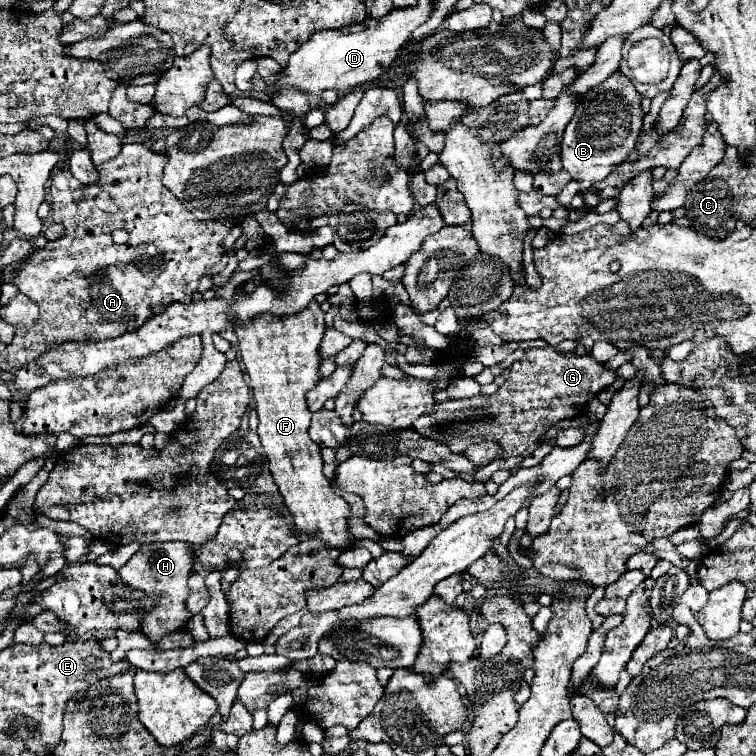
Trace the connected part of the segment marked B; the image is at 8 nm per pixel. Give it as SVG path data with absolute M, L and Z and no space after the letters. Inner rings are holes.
M621 72L611 74L605 82L585 92L571 122L565 128L561 142L561 164L579 182L579 194L583 196L595 182L607 178L619 164L623 164L641 134L643 110L641 94L631 86Z

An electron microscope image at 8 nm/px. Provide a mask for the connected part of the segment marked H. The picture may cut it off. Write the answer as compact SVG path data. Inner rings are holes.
M153 542L153 544L143 544L139 548L139 552L135 552L129 562L119 570L119 576L123 578L123 582L127 582L127 586L135 588L135 590L143 590L145 594L149 594L151 598L157 600L157 606L145 616L143 620L143 634L147 634L147 638L151 642L157 642L159 638L163 638L165 634L183 630L187 626L187 622L191 620L191 614L187 614L185 608L185 598L189 594L187 588L187 578L193 566L193 554L195 548L189 542Z

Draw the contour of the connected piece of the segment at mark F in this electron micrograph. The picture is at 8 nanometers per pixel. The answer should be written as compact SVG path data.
M311 300L305 310L299 314L285 316L275 316L275 314L257 314L255 318L247 322L235 322L235 334L239 338L239 350L241 350L241 360L245 364L245 370L249 374L249 386L253 390L255 398L255 410L259 416L259 440L265 450L265 456L269 460L269 470L273 474L275 484L279 486L279 492L285 500L285 506L289 508L295 528L311 534L315 538L325 540L329 546L335 546L339 550L347 550L345 544L349 540L349 530L347 530L347 516L349 516L349 506L347 502L335 494L331 488L331 482L323 476L323 458L321 458L321 448L309 438L307 430L311 424L311 412L307 410L307 400L305 394L319 382L319 342L325 334L325 320L323 312L317 304L317 300Z

